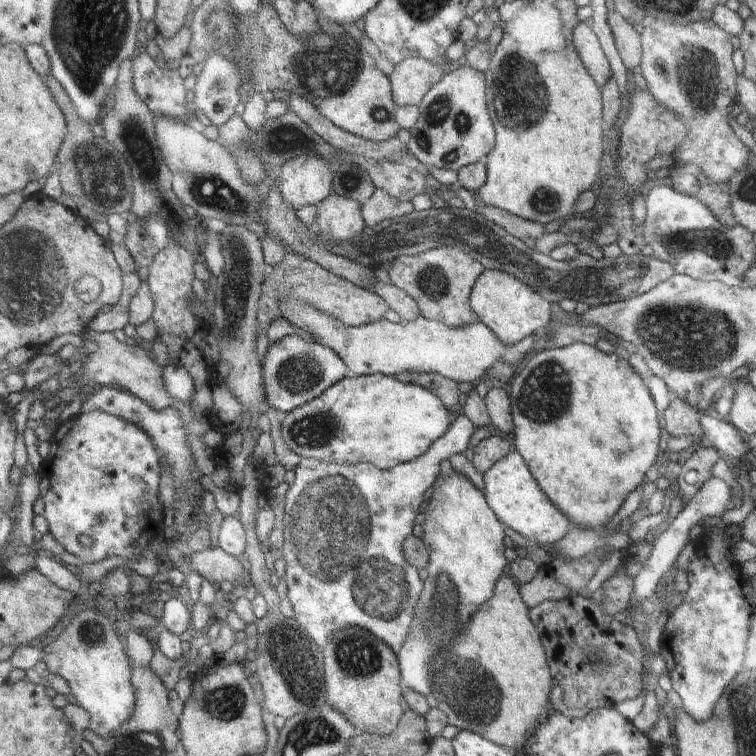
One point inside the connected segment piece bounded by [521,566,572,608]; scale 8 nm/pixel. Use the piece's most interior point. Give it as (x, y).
(543, 586)

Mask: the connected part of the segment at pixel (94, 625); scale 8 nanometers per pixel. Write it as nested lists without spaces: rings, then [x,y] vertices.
[[[89,609],[73,616],[70,626],[45,652],[49,669],[69,682],[77,704],[92,716],[91,729],[104,738],[128,722],[138,704],[138,691],[133,683],[134,664],[116,631],[117,624],[111,614]]]

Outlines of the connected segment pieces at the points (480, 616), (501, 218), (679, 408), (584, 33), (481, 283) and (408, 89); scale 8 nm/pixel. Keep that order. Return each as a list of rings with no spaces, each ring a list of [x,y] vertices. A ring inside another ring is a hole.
[[[508,574],[501,576],[501,578],[497,580],[494,596],[486,600],[486,603],[482,604],[482,606],[470,616],[470,618],[474,618],[474,620],[470,620],[470,628],[466,628],[466,636],[462,636],[462,640],[458,640],[458,644],[456,644],[454,650],[446,650],[442,656],[438,656],[438,660],[436,660],[436,672],[431,674],[433,676],[432,695],[438,701],[439,709],[448,717],[448,724],[453,724],[458,730],[468,730],[478,733],[480,736],[485,737],[486,740],[493,741],[494,744],[515,748],[515,750],[519,752],[524,749],[524,744],[528,742],[528,736],[534,732],[536,724],[540,724],[542,718],[548,716],[548,706],[550,706],[550,698],[548,698],[548,696],[550,696],[552,686],[554,686],[544,646],[542,646],[537,628],[532,624],[530,618],[528,618],[528,608],[526,608],[526,604],[522,602],[522,599],[523,598],[520,598],[520,594],[518,594],[516,584],[508,578]]]
[[[479,199],[477,201],[479,202],[478,213],[490,220],[490,222],[501,226],[504,231],[514,236],[514,238],[518,238],[523,243],[526,237],[540,240],[540,238],[546,236],[542,224],[529,221],[528,219],[518,218],[518,216],[514,216],[510,212],[504,212],[500,208],[488,206],[480,202]]]
[[[673,396],[668,408],[663,411],[664,426],[671,437],[696,436],[702,441],[704,432],[702,430],[699,411],[692,408],[686,401]]]
[[[582,23],[574,28],[573,39],[581,60],[585,61],[586,68],[597,79],[597,84],[604,86],[612,72],[596,34],[585,23]]]
[[[486,269],[486,276],[478,280],[474,296],[470,296],[470,308],[474,308],[480,321],[498,336],[498,340],[502,340],[502,344],[508,346],[518,344],[539,329],[552,325],[550,304],[535,288],[530,288],[518,277],[510,276],[504,270],[496,269]]]
[[[420,57],[402,60],[390,74],[394,101],[402,106],[420,104],[430,88],[440,82],[447,69]]]

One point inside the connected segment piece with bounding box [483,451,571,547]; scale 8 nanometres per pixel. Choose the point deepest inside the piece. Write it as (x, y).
(510, 488)

